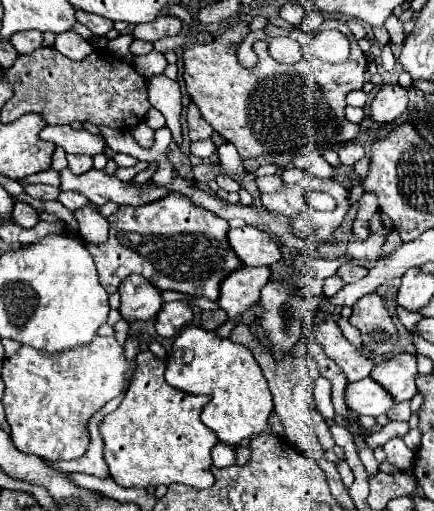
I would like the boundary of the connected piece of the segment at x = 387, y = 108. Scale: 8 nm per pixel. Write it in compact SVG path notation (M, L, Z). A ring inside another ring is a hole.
M384 84L370 106L370 118L376 122L394 122L406 112L406 108L408 92L398 84Z

